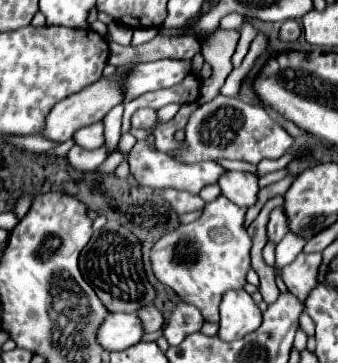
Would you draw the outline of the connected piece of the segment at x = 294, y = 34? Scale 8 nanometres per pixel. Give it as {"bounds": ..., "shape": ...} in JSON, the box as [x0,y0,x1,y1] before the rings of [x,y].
{"bounds":[281,20,301,42],"shape":[[[285,20],[285,22],[281,24],[281,40],[293,42],[293,40],[299,38],[299,34],[301,34],[299,22],[295,22],[295,20]]]}

